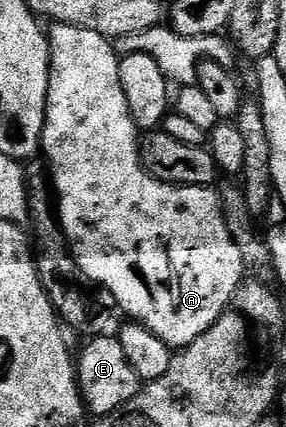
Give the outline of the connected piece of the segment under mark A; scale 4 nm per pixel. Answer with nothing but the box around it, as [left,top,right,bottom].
[41,23,245,347]

